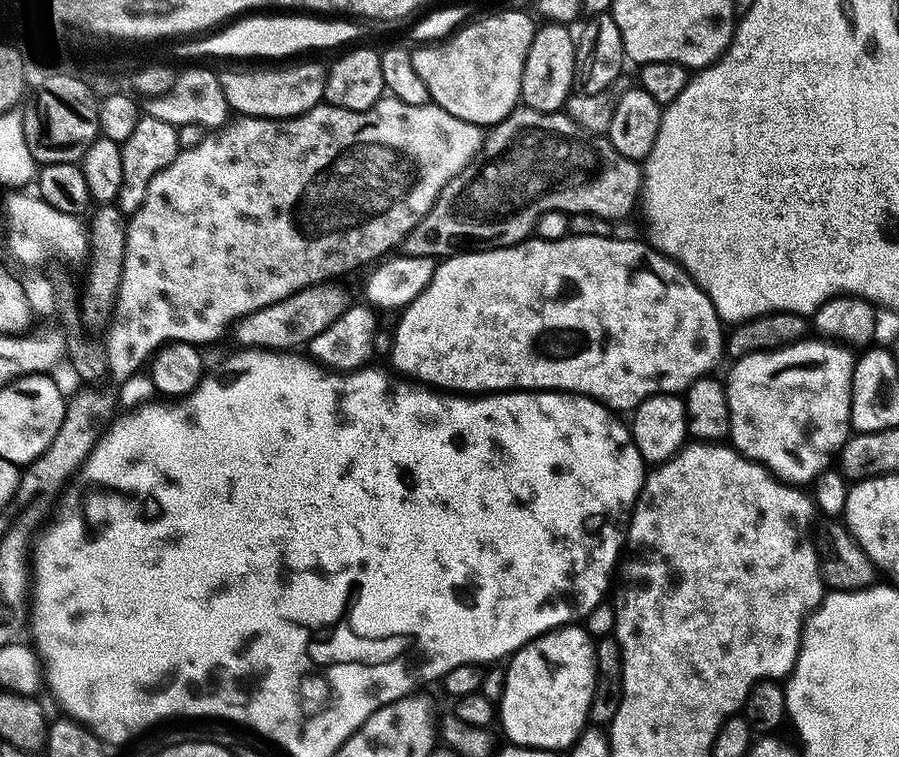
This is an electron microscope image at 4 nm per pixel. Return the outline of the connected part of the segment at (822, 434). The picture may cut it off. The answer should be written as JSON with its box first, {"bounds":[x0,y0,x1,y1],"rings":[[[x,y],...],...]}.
{"bounds":[726,338,856,486],"rings":[[[805,338],[788,344],[784,348],[775,348],[772,352],[755,352],[749,356],[741,356],[728,372],[726,391],[728,393],[728,413],[730,414],[730,444],[748,460],[764,465],[773,476],[793,485],[808,486],[816,477],[833,463],[834,457],[839,453],[840,447],[847,442],[852,423],[852,372],[856,369],[856,360],[852,356],[853,349],[841,346],[836,342],[829,342],[824,338]]]}

